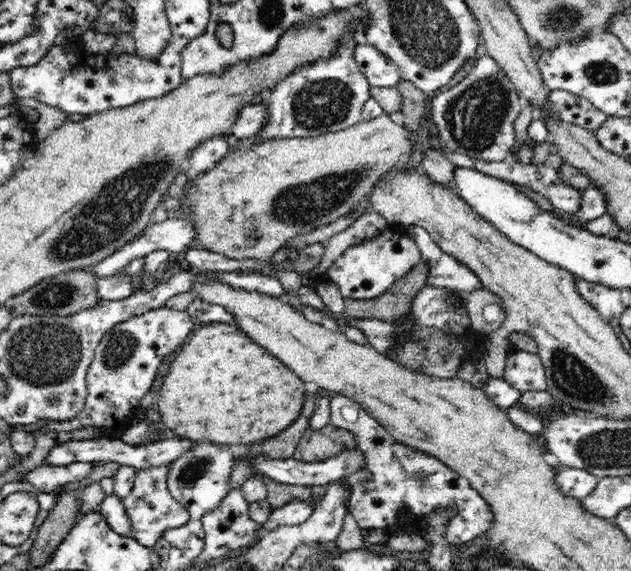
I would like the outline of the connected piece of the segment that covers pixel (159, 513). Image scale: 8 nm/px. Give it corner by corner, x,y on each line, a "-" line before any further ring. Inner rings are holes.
169,465
138,470
133,484
132,492
122,500
128,518
132,522
131,537
140,545
153,547
162,538
162,534
170,529
185,525
190,518
187,509
172,498
169,493
166,479
168,479

